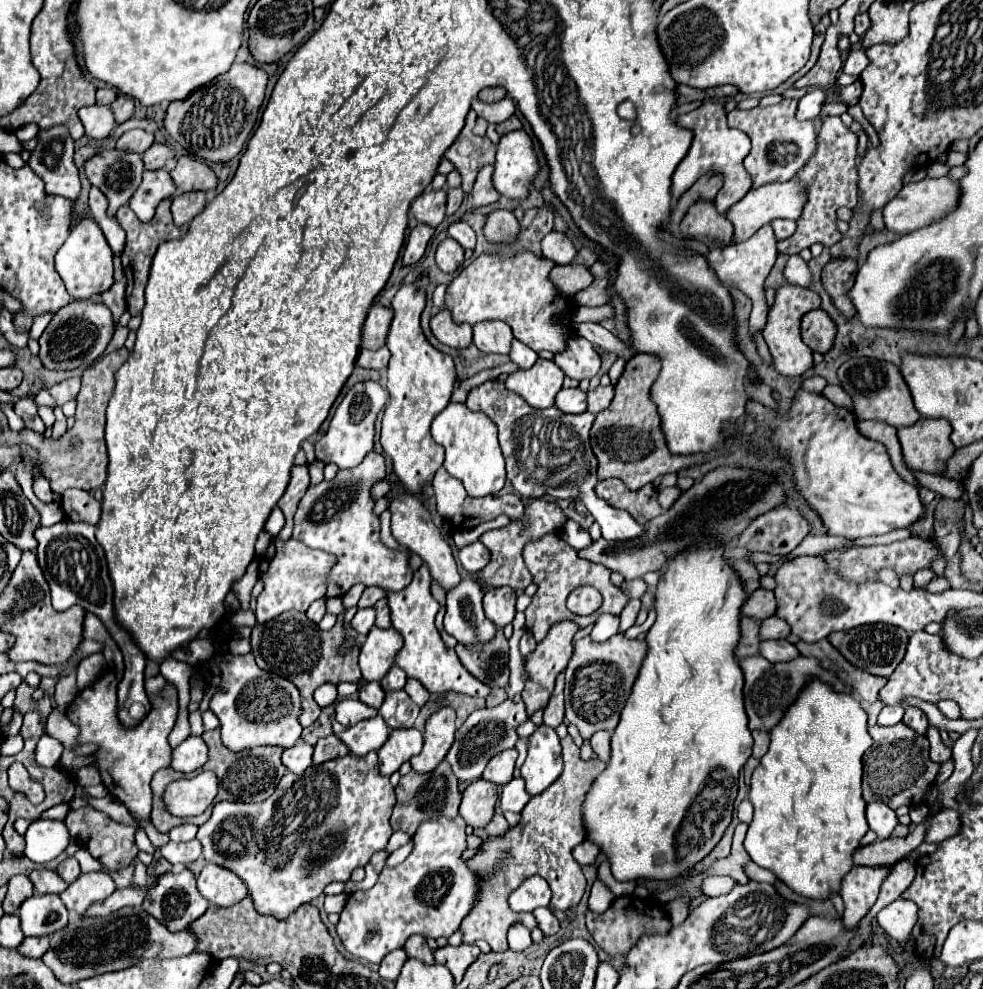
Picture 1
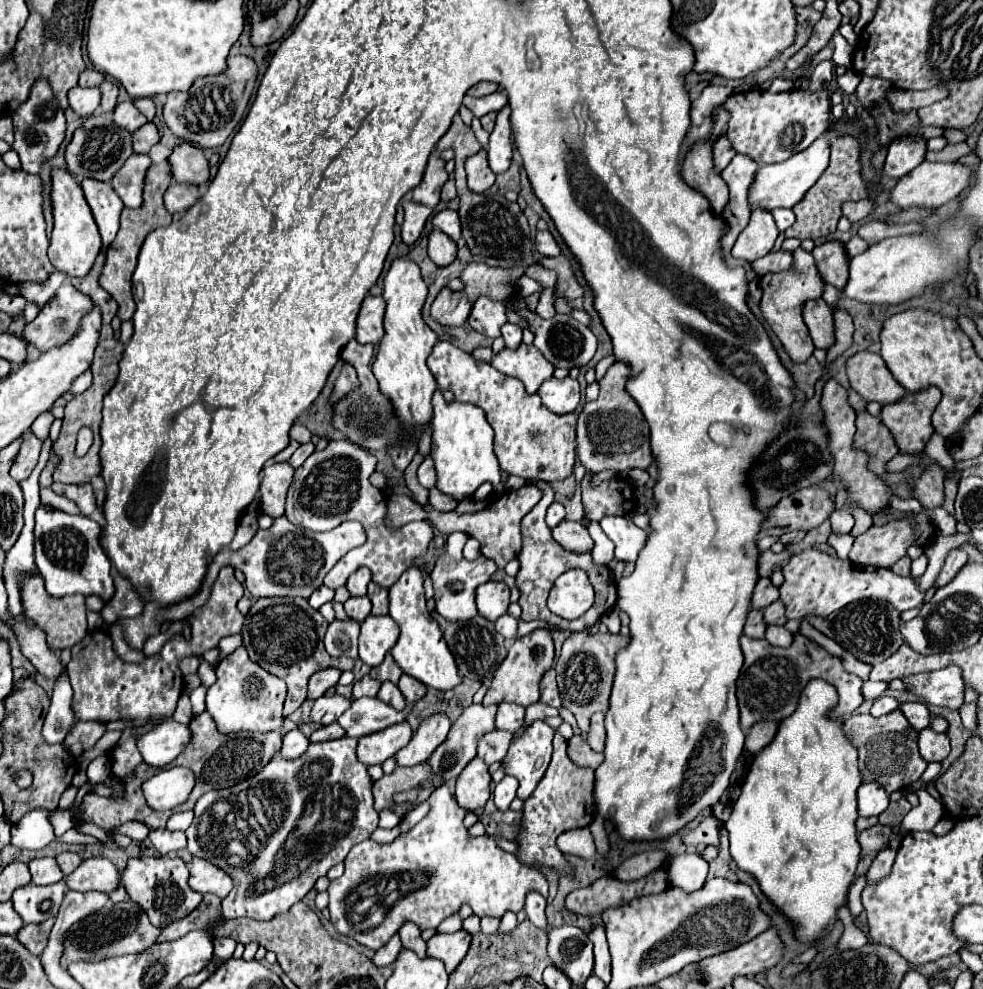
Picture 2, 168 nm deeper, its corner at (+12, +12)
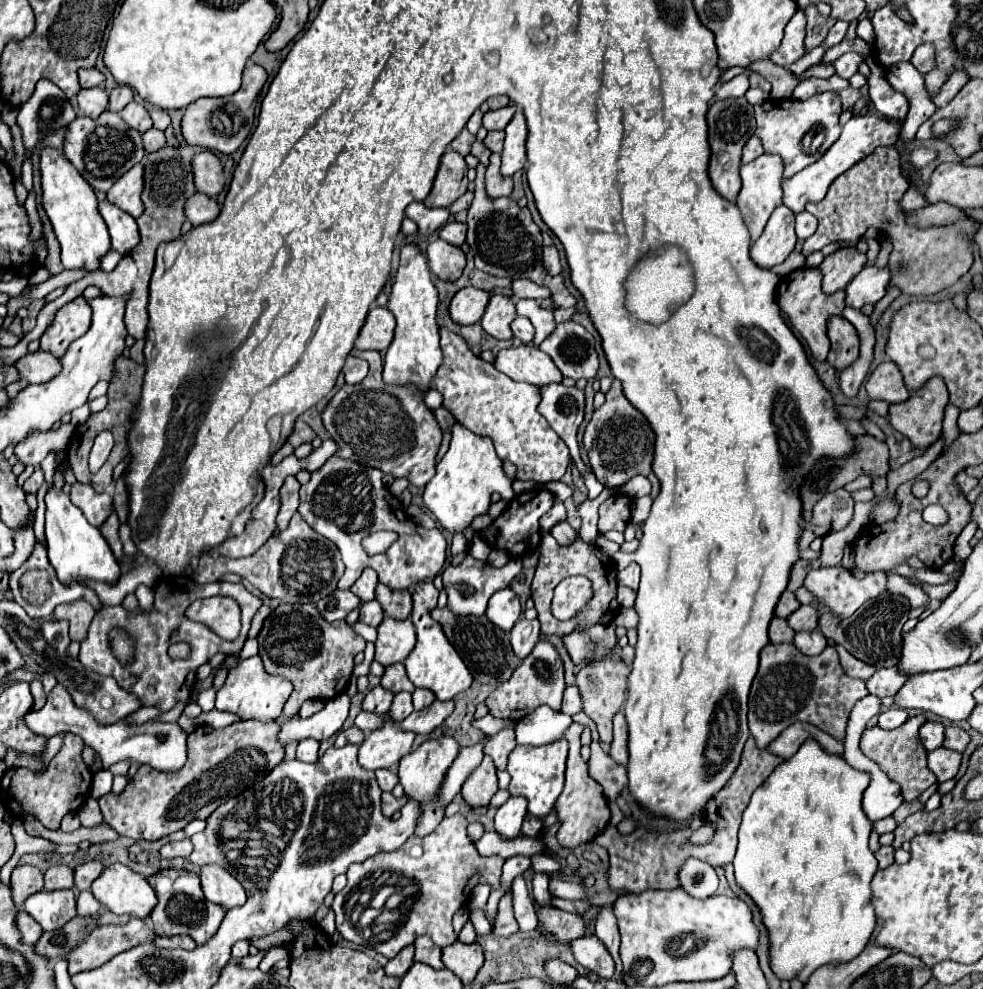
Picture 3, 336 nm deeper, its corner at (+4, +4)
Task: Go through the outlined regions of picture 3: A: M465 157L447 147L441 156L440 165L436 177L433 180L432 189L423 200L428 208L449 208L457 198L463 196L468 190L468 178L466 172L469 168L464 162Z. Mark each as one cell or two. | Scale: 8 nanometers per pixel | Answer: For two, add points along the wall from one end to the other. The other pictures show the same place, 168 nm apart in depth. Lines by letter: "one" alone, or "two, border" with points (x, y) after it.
A: one

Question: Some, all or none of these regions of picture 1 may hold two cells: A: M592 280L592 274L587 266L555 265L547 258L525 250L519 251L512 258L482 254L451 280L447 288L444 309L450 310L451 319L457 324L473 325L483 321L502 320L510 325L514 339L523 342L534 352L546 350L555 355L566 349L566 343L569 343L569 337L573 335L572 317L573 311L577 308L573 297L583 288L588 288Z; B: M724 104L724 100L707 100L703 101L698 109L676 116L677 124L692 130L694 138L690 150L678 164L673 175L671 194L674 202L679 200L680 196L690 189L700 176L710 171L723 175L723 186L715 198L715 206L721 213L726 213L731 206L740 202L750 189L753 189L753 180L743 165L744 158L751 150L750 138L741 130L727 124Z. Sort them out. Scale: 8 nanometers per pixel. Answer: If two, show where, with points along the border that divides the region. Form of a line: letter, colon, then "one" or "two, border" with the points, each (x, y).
A: two, border (555, 265), (549, 271), (548, 279), (563, 295), (572, 298)
B: one

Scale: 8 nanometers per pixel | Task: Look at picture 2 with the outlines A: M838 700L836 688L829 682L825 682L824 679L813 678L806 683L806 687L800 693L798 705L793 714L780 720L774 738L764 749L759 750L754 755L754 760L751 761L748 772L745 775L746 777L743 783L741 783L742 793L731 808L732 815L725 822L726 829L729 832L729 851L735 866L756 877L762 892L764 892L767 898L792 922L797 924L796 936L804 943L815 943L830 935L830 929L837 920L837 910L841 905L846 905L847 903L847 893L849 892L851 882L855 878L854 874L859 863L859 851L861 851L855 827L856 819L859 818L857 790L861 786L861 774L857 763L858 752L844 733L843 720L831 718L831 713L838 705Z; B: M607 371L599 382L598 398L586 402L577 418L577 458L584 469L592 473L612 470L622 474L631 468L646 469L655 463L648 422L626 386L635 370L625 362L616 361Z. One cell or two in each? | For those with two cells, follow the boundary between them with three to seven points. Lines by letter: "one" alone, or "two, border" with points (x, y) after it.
A: one
B: one

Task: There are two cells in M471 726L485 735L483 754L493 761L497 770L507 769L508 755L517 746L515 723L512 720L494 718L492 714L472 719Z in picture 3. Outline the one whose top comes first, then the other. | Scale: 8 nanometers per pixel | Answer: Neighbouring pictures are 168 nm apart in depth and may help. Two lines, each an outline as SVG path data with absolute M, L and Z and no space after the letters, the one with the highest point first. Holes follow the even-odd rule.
M489 713L482 718L472 719L471 726L480 730L487 738L493 734L497 734L497 731L503 729L503 727L515 727L515 723L512 722L512 720L494 718L494 716Z
M503 727L484 741L483 754L493 761L497 770L507 769L508 755L517 746L515 727Z

